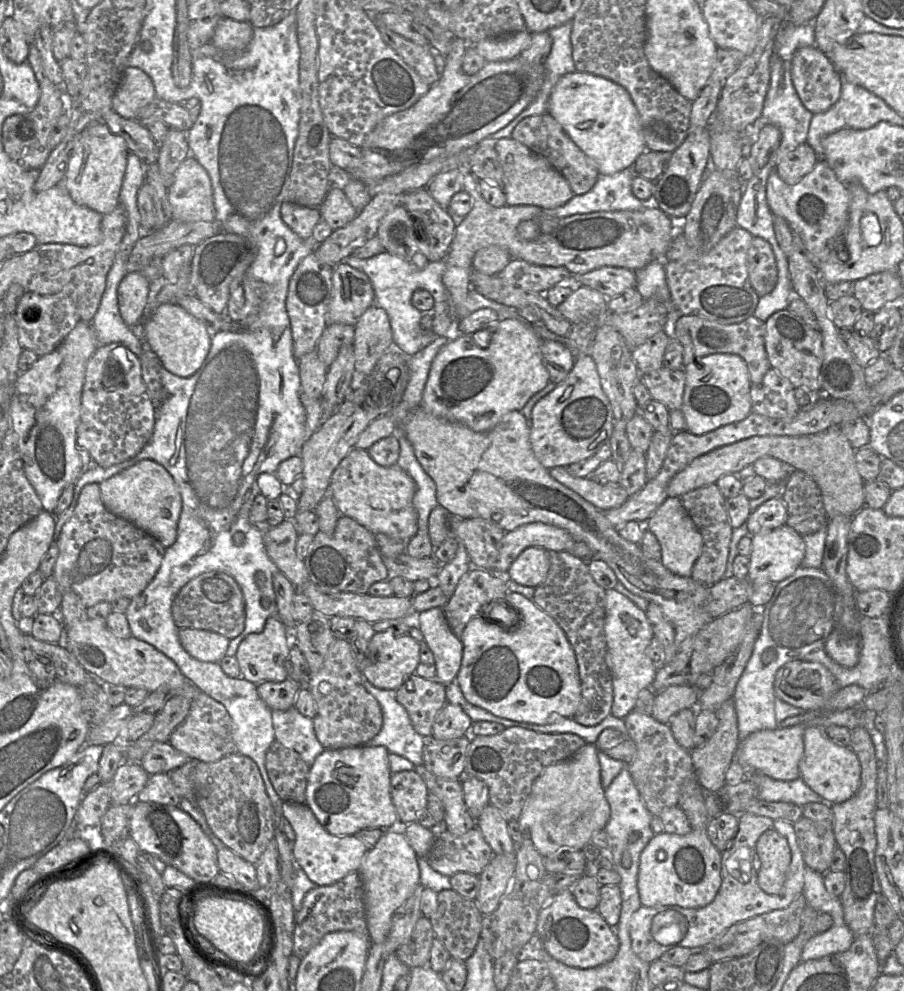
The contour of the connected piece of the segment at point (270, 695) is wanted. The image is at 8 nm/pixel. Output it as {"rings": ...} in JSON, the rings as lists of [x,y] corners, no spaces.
{"rings":[[[290,678],[282,682],[257,684],[261,699],[271,710],[286,711],[295,705],[296,696],[302,686]]]}

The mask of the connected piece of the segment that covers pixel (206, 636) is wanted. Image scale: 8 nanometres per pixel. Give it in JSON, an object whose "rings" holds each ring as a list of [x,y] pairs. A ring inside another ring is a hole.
{"rings":[[[193,628],[179,630],[179,639],[186,652],[204,662],[219,663],[225,656],[230,639],[216,632]]]}

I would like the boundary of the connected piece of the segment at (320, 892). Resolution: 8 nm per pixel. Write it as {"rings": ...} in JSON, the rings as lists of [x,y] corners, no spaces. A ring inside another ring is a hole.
{"rings":[[[351,872],[332,885],[316,886],[305,894],[300,910],[295,913],[293,954],[302,959],[326,934],[338,931],[368,935],[359,872]]]}

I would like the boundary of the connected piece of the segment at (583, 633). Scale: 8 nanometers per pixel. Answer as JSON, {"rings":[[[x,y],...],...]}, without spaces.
{"rings":[[[549,551],[550,568],[543,583],[535,587],[532,600],[563,629],[578,664],[581,700],[573,719],[584,726],[595,726],[611,714],[613,683],[606,664],[605,589],[593,579],[588,562],[568,551]]]}

